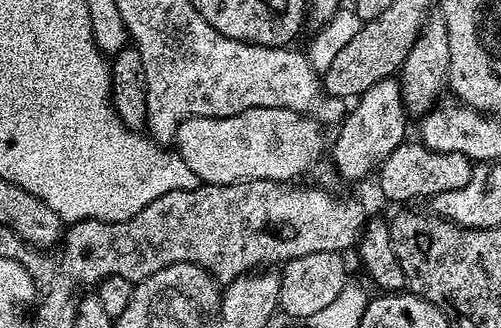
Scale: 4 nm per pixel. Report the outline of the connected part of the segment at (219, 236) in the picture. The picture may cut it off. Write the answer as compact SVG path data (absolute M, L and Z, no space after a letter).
M250 179L242 183L231 183L230 185L214 185L213 183L201 185L189 191L171 191L166 193L158 201L150 201L142 213L138 213L133 219L126 219L121 223L107 223L97 219L83 219L80 223L71 224L67 228L62 239L62 247L68 251L80 251L80 275L86 282L92 283L95 279L104 279L107 275L121 275L124 279L139 281L147 279L158 269L169 267L175 263L197 263L202 269L211 271L215 279L221 284L233 283L238 277L251 275L261 269L271 268L272 263L283 265L290 259L306 257L310 253L326 253L335 251L337 253L347 252L347 247L355 248L365 228L366 216L364 217L364 207L360 203L355 203L352 199L335 199L328 191L319 191L316 187L292 187L296 185L285 185L283 182L274 179Z

